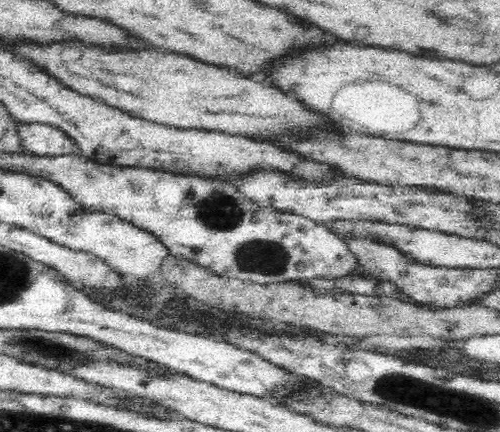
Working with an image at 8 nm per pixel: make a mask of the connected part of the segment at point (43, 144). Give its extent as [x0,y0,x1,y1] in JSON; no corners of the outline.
[17,123,77,156]

